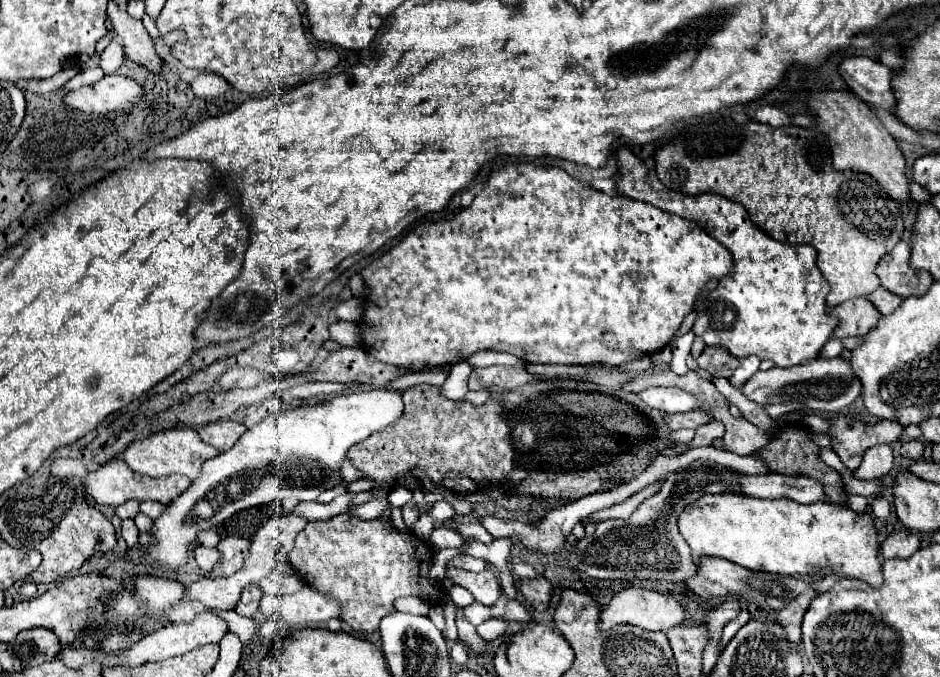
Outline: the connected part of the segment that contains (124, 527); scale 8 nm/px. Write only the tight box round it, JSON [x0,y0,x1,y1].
[121,519,139,547]

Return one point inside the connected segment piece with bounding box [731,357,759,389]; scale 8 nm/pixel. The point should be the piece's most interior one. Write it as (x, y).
(749, 365)

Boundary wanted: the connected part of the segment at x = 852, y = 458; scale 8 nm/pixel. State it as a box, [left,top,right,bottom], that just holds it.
[829,413,903,471]

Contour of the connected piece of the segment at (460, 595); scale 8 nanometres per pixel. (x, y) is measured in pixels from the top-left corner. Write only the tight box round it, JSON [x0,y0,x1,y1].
[451,585,473,607]

